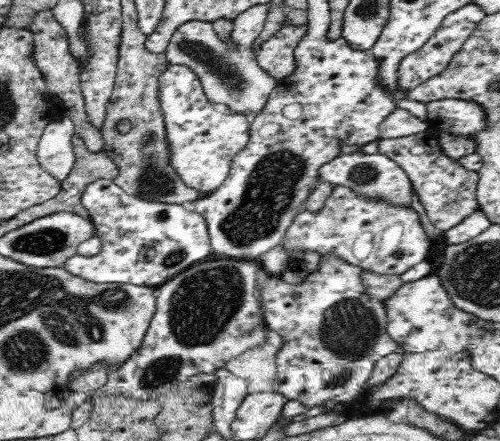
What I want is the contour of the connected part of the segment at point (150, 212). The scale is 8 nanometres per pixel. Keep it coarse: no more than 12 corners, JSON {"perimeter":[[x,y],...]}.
{"perimeter":[[85,186],[99,254],[67,272],[158,288],[214,254],[191,206]]}

